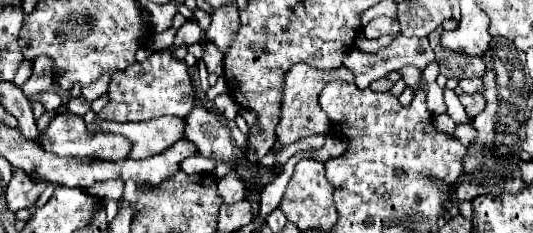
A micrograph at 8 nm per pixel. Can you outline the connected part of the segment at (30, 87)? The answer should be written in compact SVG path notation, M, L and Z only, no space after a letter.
M39 56L35 62L33 62L33 76L21 86L23 94L27 98L31 96L37 96L45 90L51 90L53 86L53 74L51 74L51 58L47 56Z

